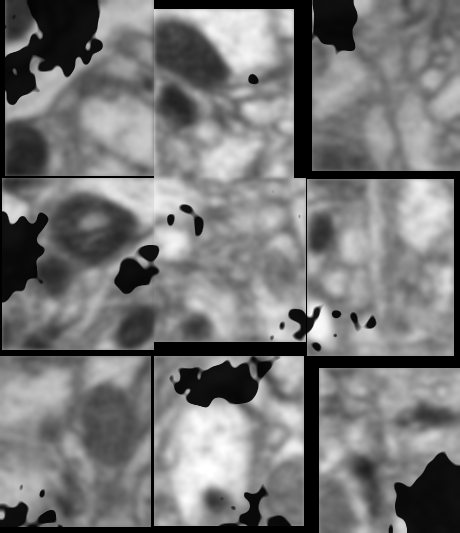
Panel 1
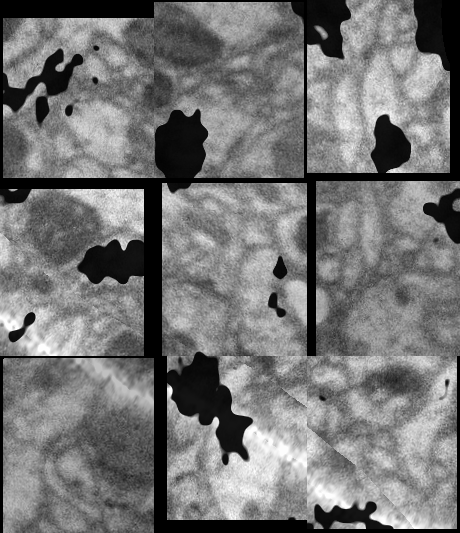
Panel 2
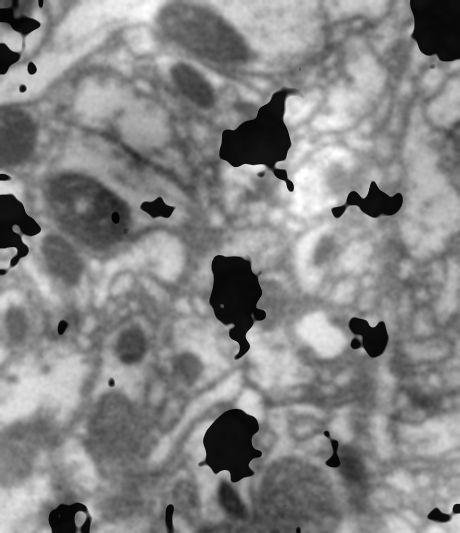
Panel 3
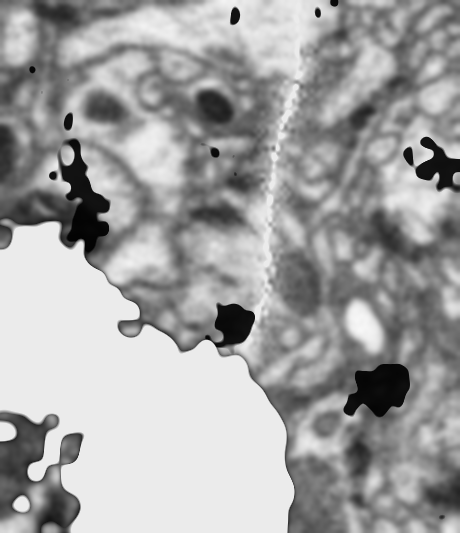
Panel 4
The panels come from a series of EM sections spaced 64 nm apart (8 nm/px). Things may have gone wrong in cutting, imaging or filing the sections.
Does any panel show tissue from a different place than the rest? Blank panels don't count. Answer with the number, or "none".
none

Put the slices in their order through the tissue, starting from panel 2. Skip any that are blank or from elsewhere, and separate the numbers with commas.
2, 1, 3, 4

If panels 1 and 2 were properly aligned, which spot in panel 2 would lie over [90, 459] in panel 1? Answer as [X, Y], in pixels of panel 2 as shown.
[102, 483]

